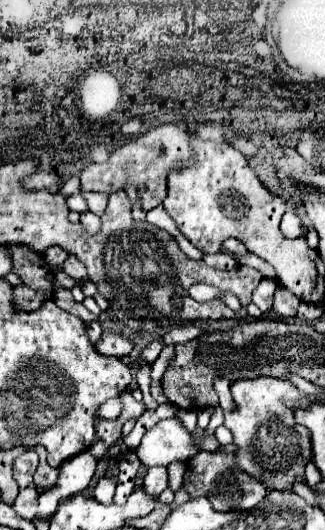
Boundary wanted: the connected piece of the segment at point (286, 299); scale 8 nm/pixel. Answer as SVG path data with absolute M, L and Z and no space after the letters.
M277 288L274 294L273 310L281 317L294 317L300 300L288 289Z

